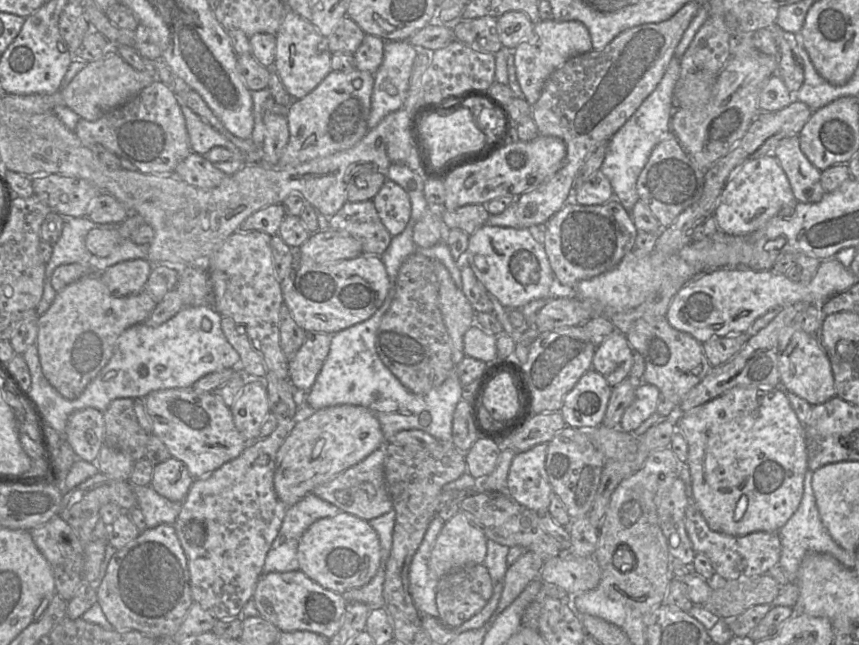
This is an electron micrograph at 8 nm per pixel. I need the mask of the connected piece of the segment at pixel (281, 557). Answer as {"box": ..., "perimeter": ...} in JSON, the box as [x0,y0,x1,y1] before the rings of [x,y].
{"box":[262,493,339,574],"perimeter":[[[313,493],[287,507],[281,528],[266,555],[262,574],[299,570],[297,549],[303,533],[316,520],[339,512],[335,505]]]}

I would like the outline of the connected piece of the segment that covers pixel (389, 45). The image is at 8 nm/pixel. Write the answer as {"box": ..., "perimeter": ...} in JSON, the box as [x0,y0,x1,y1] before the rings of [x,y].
{"box":[369,41,417,129],"perimeter":[[[384,41],[383,61],[374,73],[369,129],[402,106],[417,53],[408,41]]]}

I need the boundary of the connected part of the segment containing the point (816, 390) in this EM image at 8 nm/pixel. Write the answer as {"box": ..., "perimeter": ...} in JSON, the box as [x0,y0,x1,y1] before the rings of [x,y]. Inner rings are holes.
{"box":[778,323,836,406],"perimeter":[[[794,323],[785,326],[779,333],[778,370],[781,384],[812,406],[836,396],[834,377],[827,354],[819,346],[815,335],[806,333]]]}

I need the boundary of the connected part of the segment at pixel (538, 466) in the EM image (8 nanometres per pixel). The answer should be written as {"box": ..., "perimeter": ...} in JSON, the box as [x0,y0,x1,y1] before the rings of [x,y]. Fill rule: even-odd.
{"box":[507,443,552,514],"perimeter":[[[548,443],[517,453],[507,476],[508,495],[518,504],[538,514],[547,512],[552,487],[545,469]]]}

